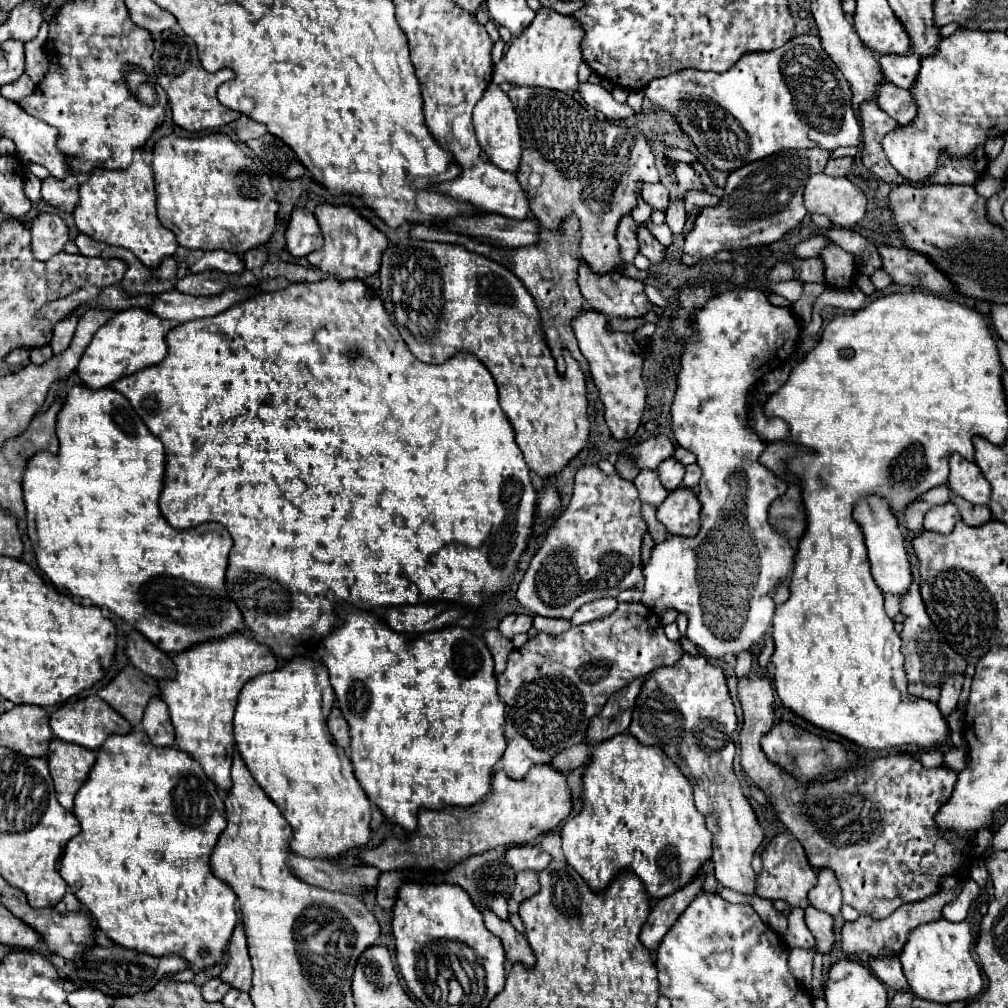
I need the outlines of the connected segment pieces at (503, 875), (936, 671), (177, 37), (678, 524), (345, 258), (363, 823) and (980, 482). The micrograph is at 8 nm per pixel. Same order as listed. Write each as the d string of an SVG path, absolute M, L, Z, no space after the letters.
M493 849L493 851L485 851L477 857L467 857L465 861L461 861L461 865L455 865L449 873L447 873L447 883L453 885L461 885L473 905L481 911L481 909L489 909L493 911L499 919L509 919L509 909L507 909L507 901L509 901L509 893L513 893L513 885L515 885L515 873L513 869L509 869L509 863L505 861L505 849Z
M909 533L907 535L907 549L909 549L909 561L911 561L911 571L913 571L913 583L911 589L905 591L905 595L901 595L901 613L905 617L903 621L903 631L901 631L901 641L903 641L903 655L905 655L905 671L907 671L907 679L909 679L909 693L921 699L927 699L931 703L937 703L939 699L939 689L945 683L945 679L953 673L965 673L967 663L961 659L961 655L957 655L947 643L945 639L939 635L937 627L933 625L933 621L929 619L923 599L921 599L921 591L919 591L919 561L917 555L911 549L911 539L917 537L917 533Z
M181 29L163 31L155 35L155 73L159 77L159 85L165 89L171 109L173 109L173 123L187 131L203 131L203 129L217 129L221 125L227 125L235 119L239 119L239 113L223 107L217 99L217 87L225 81L231 81L235 75L231 69L221 69L217 73L207 73L199 59L197 49L191 37L187 37Z
M677 487L667 495L667 499L657 509L657 519L667 527L673 535L695 537L699 533L699 513L701 503L697 493L689 487Z
M323 203L317 207L315 219L321 227L325 245L319 251L307 255L309 265L321 269L327 275L337 277L339 281L349 281L349 279L365 281L377 273L377 269L381 267L383 251L389 247L389 241L381 231L377 231L351 207L333 207L329 203Z
M297 657L273 673L263 673L251 679L239 693L233 721L235 743L243 763L293 829L289 849L307 859L337 859L349 849L367 845L371 839L371 803L353 775L349 757L333 743L333 737L329 737L329 729L325 725L333 701L335 693L331 689L325 665L313 659Z
M957 453L951 455L951 475L949 475L947 485L955 495L967 499L973 505L989 503L991 487L989 487L987 479L983 477L983 473L979 471L979 467L975 463L963 459Z

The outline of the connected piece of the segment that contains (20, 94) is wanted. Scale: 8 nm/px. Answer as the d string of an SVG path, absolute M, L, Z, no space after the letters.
M23 73L15 83L11 83L11 85L3 85L3 87L1 87L1 93L3 93L5 99L17 101L17 99L23 99L23 97L27 97L29 93L33 93L33 89L35 89L33 81L29 79L27 73Z

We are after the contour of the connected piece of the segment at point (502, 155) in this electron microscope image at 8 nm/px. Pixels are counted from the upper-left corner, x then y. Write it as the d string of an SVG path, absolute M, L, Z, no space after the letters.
M489 85L481 97L481 101L473 109L473 125L475 125L475 135L481 145L481 149L489 155L489 159L509 171L517 173L519 161L521 161L521 139L519 139L519 125L517 125L517 113L513 109L513 103L509 101L507 93L499 85Z

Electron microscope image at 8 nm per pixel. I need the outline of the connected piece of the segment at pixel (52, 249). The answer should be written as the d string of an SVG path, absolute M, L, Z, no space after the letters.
M43 213L33 219L31 225L31 247L33 255L39 261L47 261L59 251L63 251L63 245L69 241L69 229L63 223L63 219L55 213Z

